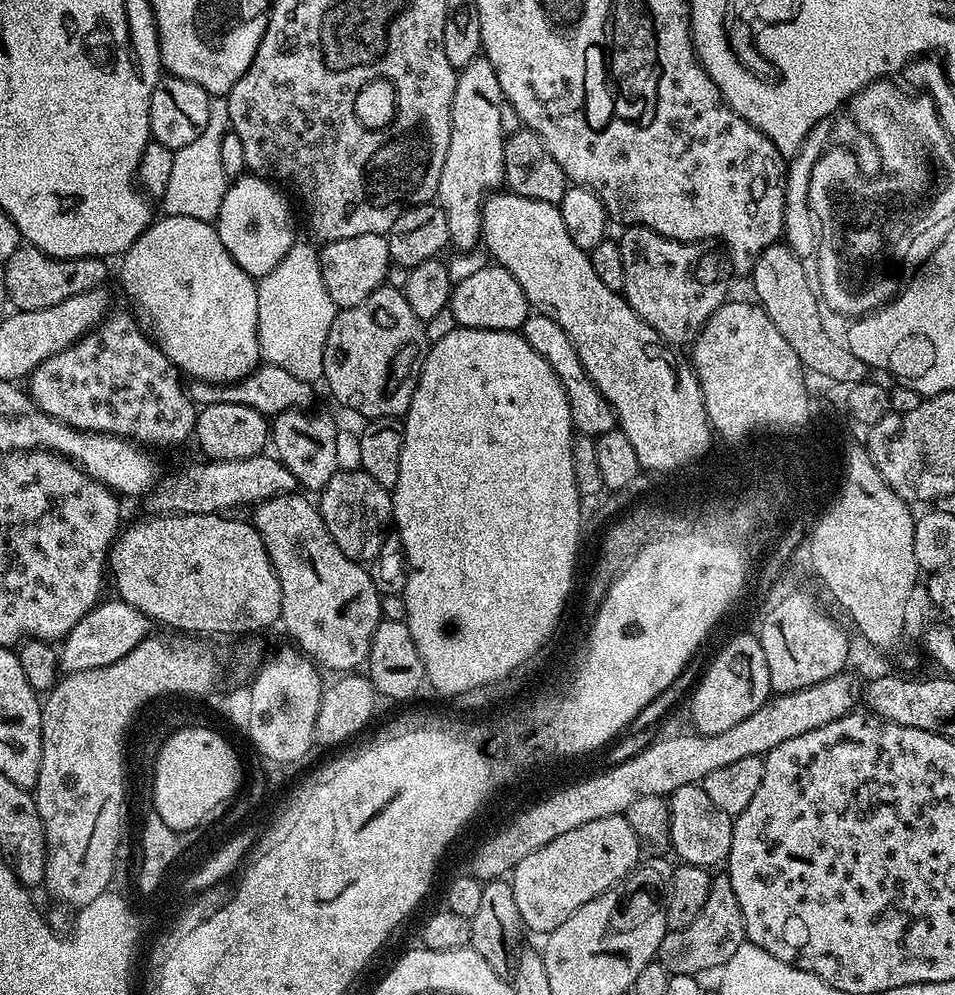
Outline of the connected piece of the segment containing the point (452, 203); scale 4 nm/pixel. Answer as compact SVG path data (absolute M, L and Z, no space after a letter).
M484 55L474 57L465 68L459 69L451 110L450 146L436 191L440 208L446 214L446 226L450 226L453 249L472 248L481 243L486 193L495 193L504 184L506 133L498 119L504 103L498 74L494 74L494 66Z

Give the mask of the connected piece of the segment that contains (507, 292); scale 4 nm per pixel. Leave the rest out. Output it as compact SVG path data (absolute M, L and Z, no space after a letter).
M488 262L485 268L476 268L469 276L455 281L450 301L450 316L461 328L474 330L498 330L514 332L523 329L526 318L530 314L526 294L522 294L522 286L514 279L510 270L501 268L495 262Z

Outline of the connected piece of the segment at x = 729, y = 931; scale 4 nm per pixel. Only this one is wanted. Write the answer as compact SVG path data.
M716 874L712 876L710 898L706 898L702 914L697 920L690 922L690 926L667 932L660 943L658 962L671 975L699 977L700 972L708 972L711 968L723 969L730 954L734 954L734 950L738 950L738 946L744 943L744 919L738 906L738 898L734 898L734 886L730 886L727 875Z

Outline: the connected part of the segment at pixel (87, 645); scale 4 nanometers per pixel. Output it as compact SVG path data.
M105 599L91 608L82 618L82 622L78 622L78 626L74 626L74 630L70 630L70 634L64 637L59 645L60 667L65 673L110 666L110 662L118 662L118 658L126 658L126 654L130 654L134 646L149 639L148 617L143 616L137 608L130 606L125 600L111 599L108 601Z

